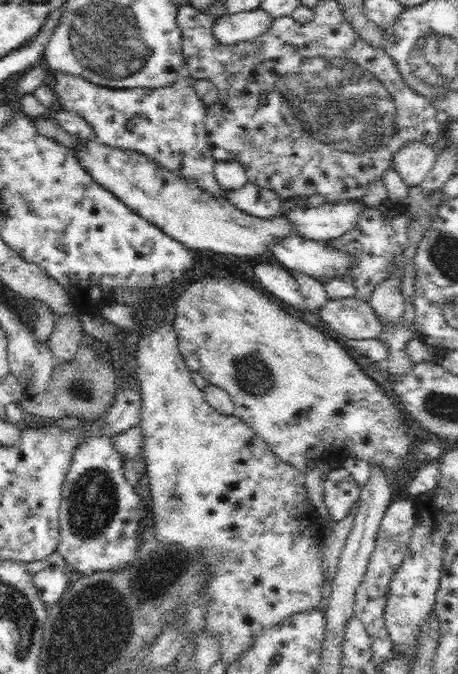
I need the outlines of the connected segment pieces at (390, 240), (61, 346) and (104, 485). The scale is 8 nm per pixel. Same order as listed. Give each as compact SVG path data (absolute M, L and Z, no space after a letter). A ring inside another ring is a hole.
M365 207L358 219L358 223L353 230L342 234L340 238L328 241L332 247L354 257L352 272L348 276L342 276L342 278L318 278L324 285L326 295L330 299L346 297L365 299L370 297L376 285L379 285L385 278L390 275L401 278L404 275L406 263L403 252L409 240L407 234L410 228L410 220L412 220L405 214L404 208L396 212L394 216L388 216L383 214L379 207Z
M78 314L59 316L46 342L57 362L69 361L75 357L82 334L84 332Z
M89 435L77 443L63 486L59 508L60 546L57 550L64 561L74 568L76 574L88 576L100 570L120 570L128 568L137 560L137 530L140 518L144 517L143 501L134 492L134 487L125 480L124 459L116 451L115 437L110 435Z

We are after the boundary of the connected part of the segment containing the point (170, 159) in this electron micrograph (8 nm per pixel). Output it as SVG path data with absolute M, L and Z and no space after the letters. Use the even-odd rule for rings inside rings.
M51 72L56 79L54 91L60 107L86 119L96 133L96 139L112 148L135 150L145 154L162 168L194 181L212 196L224 196L236 208L253 217L270 219L283 214L283 202L273 190L254 183L246 183L234 190L222 189L213 173L215 158L206 141L206 109L208 106L196 93L196 80L183 73L172 86L146 87L136 90L110 90L98 88L84 76Z

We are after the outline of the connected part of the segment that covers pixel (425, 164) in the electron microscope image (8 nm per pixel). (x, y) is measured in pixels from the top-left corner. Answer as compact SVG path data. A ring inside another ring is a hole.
M406 142L393 156L393 168L403 178L405 184L419 185L432 170L437 158L437 148L425 142Z

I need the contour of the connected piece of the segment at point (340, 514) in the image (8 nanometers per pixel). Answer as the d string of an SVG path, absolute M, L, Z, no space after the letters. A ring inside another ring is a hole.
M343 466L335 468L324 478L324 500L333 522L346 518L348 510L360 496L361 487Z

